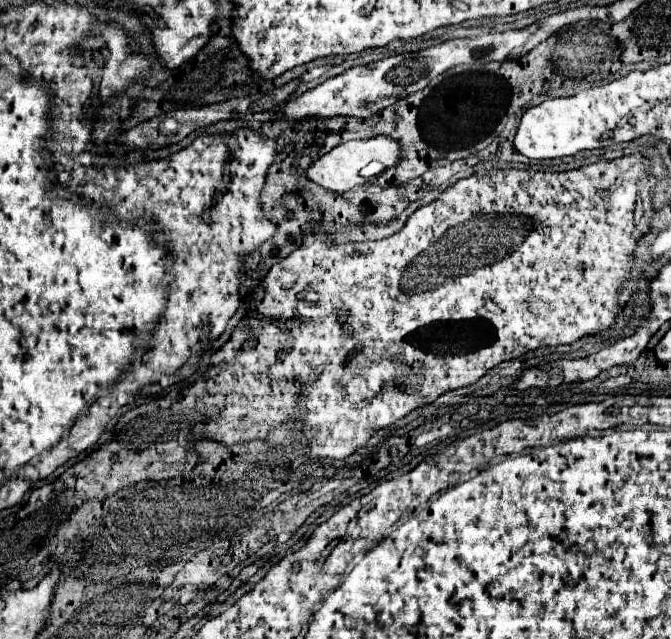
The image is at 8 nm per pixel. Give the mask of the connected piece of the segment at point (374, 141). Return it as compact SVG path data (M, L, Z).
M377 135L371 139L361 139L361 141L347 141L337 145L335 149L331 149L329 153L325 153L321 159L317 159L317 163L313 163L313 167L309 167L309 177L313 177L313 181L325 189L331 189L335 193L345 193L353 187L365 185L367 177L361 177L359 171L369 163L369 161L381 161L387 167L397 167L399 161L403 159L403 149L401 143L397 139L391 139L389 135Z

